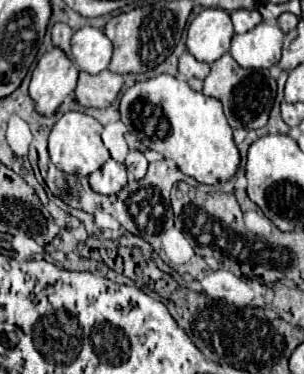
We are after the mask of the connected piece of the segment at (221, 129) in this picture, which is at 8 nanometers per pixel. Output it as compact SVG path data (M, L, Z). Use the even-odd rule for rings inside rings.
M157 75L135 83L123 93L119 111L121 121L139 141L161 153L165 159L173 159L181 173L195 181L215 185L229 181L237 173L241 157L221 103L193 91L185 81L171 75Z

